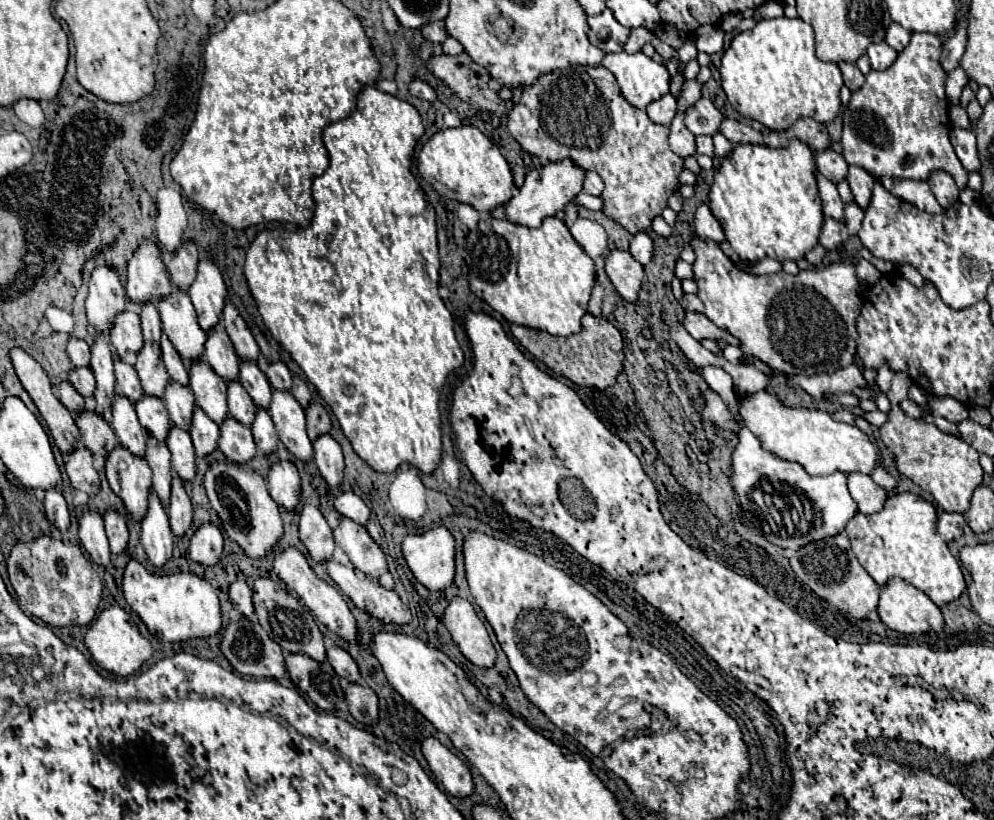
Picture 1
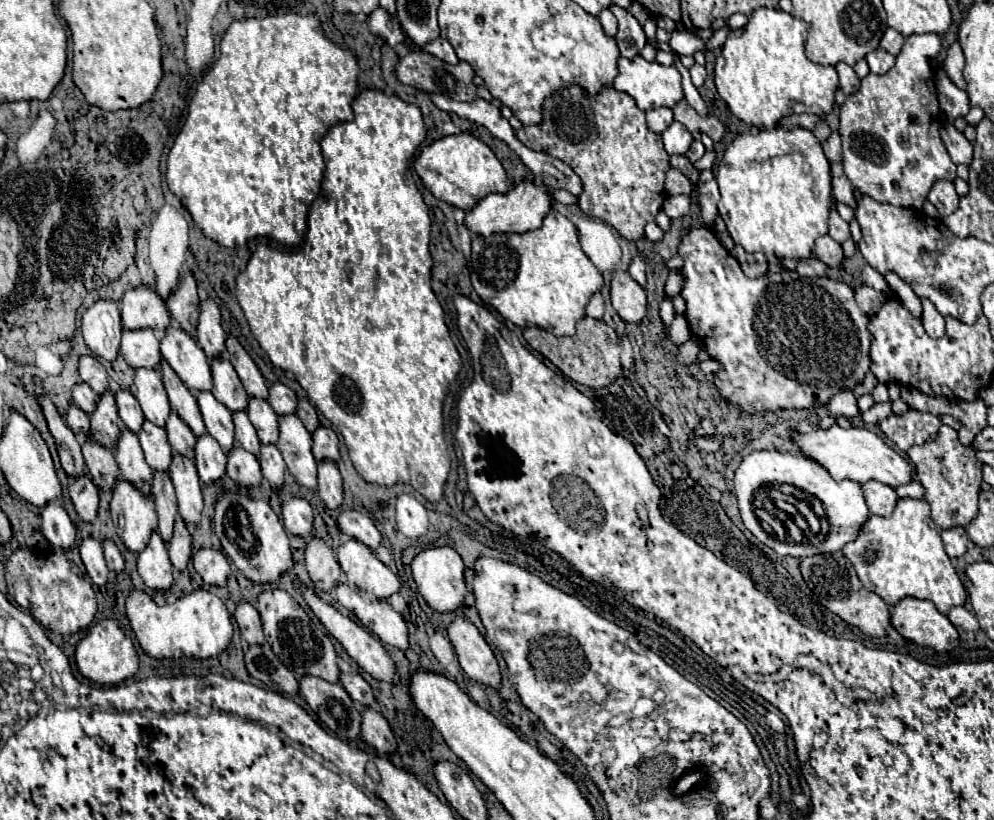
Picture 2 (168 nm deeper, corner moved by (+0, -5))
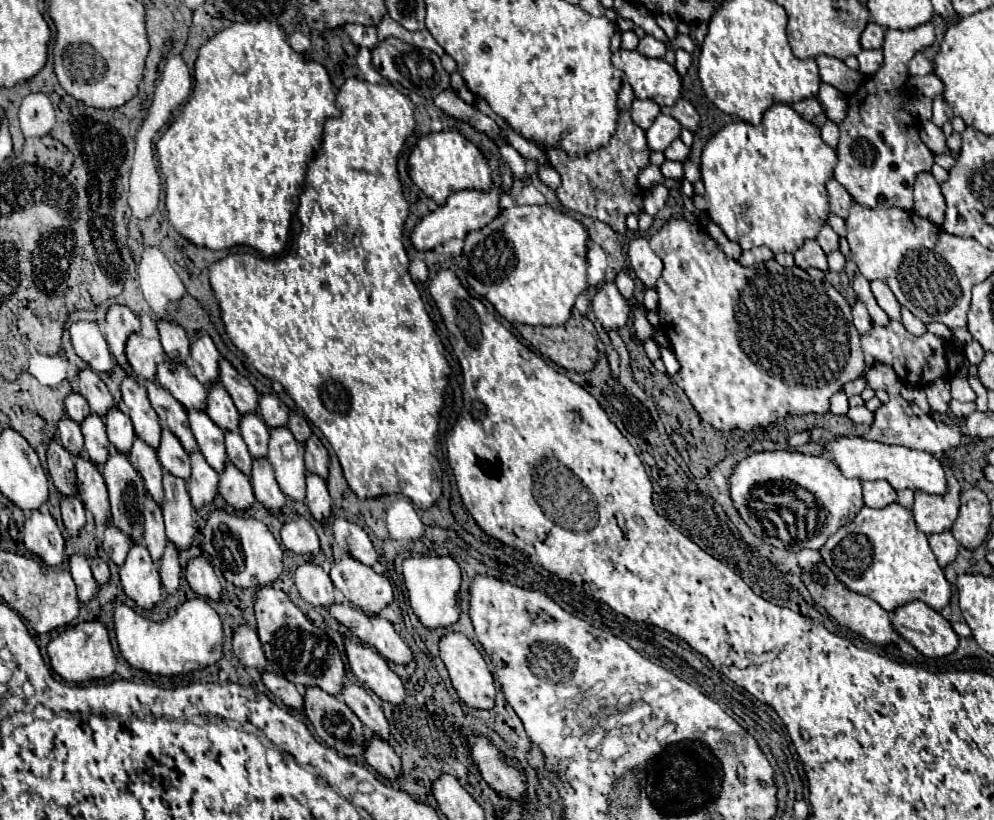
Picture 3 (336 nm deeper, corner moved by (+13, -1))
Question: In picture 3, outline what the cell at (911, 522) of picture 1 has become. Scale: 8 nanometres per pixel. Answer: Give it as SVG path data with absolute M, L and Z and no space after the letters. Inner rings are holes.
M896 502L880 510L864 506L852 522L828 538L820 554L838 580L872 598L886 612L912 600L922 600L940 612L950 602L952 588L928 546L928 536L916 528L912 512Z

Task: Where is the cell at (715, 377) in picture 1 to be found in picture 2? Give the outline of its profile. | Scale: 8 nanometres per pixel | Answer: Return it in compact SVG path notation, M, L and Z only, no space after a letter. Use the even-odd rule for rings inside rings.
M761 450L761 452L751 452L749 456L745 456L745 458L743 458L743 462L739 464L739 468L735 470L735 494L737 494L737 500L739 500L739 510L741 510L741 518L743 518L743 524L745 524L745 528L749 528L749 530L753 532L753 536L755 536L755 538L757 538L759 542L763 542L765 546L769 546L771 550L775 550L775 552L777 552L777 554L781 554L781 556L795 556L795 558L805 558L805 556L815 556L815 554L827 554L827 552L831 554L831 552L837 552L837 550L841 550L841 548L843 548L843 546L845 546L847 542L853 542L853 540L857 538L857 534L859 534L859 530L861 530L861 526L863 526L863 524L867 522L867 518L869 518L869 514L871 514L871 512L869 512L869 508L867 508L867 502L865 502L865 494L863 494L863 490L861 490L861 484L857 484L857 482L853 482L853 480L841 480L841 482L835 482L835 480L831 478L831 474L829 474L829 472L827 472L827 470L825 470L825 468L823 468L823 466L821 466L819 462L815 462L815 460L811 460L811 458L805 458L805 456L793 456L793 454L781 454L781 452L777 452L777 450ZM783 482L785 482L785 484L791 484L791 486L795 486L795 488L799 488L799 490L803 490L803 492L807 492L807 494L811 494L811 496L815 496L815 498L819 498L819 500L823 502L823 508L825 508L825 514L827 514L827 522L829 522L829 532L827 532L825 536L821 536L821 538L817 538L817 542L815 542L815 544L813 544L813 542L801 542L801 544L797 544L797 542L795 542L795 540L791 538L791 534L787 532L787 528L785 528L785 522L781 522L781 520L771 520L771 516L769 516L769 500L771 500L771 498L767 496L767 492L765 492L765 486L769 486L769 484L783 484Z

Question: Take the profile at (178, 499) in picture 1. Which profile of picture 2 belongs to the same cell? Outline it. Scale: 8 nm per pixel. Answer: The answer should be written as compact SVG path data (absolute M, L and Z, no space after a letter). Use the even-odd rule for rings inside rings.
M177 518L175 532L169 542L169 558L171 558L173 568L179 572L187 568L189 558L191 558L191 536L189 536L189 530L181 518Z

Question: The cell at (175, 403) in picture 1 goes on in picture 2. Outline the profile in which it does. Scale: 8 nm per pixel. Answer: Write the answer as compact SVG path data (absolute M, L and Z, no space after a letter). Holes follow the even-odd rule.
M171 412L169 424L165 426L165 430L167 430L167 440L169 440L171 448L173 448L173 452L181 454L181 456L185 456L189 460L193 460L195 458L193 448L195 448L197 438L193 436L191 428L175 412Z

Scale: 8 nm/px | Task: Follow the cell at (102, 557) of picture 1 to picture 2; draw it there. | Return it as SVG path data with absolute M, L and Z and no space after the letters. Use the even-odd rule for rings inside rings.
M85 538L81 542L79 550L81 550L81 560L85 564L89 580L95 586L103 586L107 582L109 568L105 564L105 558L103 558L103 552L101 552L101 542L95 540L95 538Z

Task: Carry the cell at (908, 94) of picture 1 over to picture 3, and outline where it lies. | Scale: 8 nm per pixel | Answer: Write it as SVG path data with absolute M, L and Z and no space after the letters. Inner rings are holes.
M922 24L914 30L886 30L884 38L884 64L882 68L866 78L856 94L848 98L846 118L838 124L840 142L836 148L838 164L834 178L850 192L850 196L868 208L902 208L912 210L912 184L920 172L930 172L934 154L920 140L918 120L906 110L910 98L908 90L908 62L916 52L924 50L934 42L932 24ZM916 120L916 140L914 140Z

